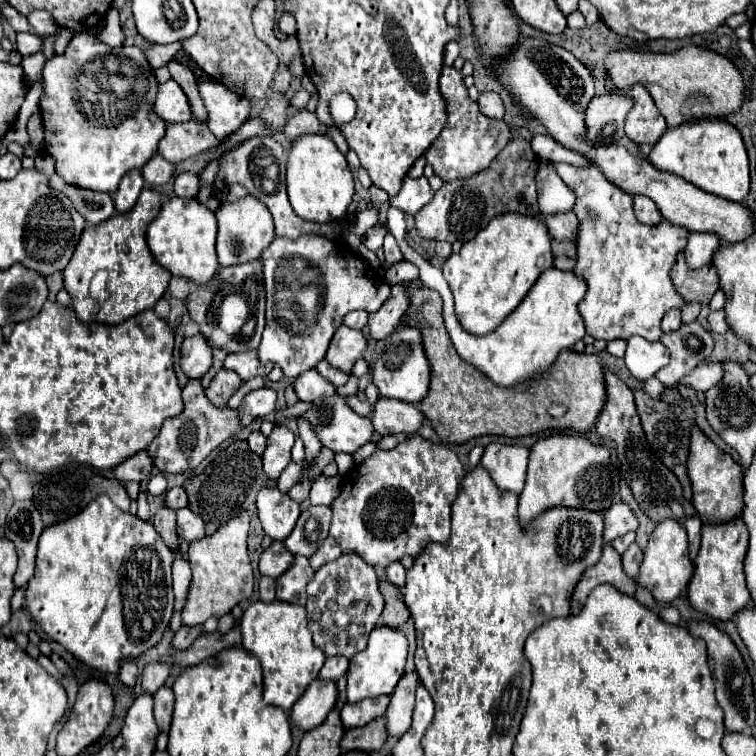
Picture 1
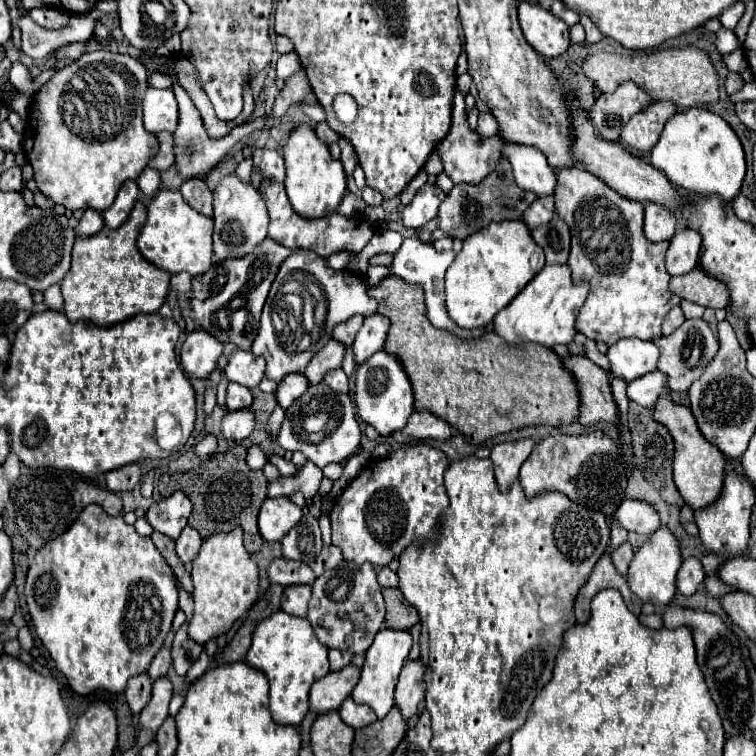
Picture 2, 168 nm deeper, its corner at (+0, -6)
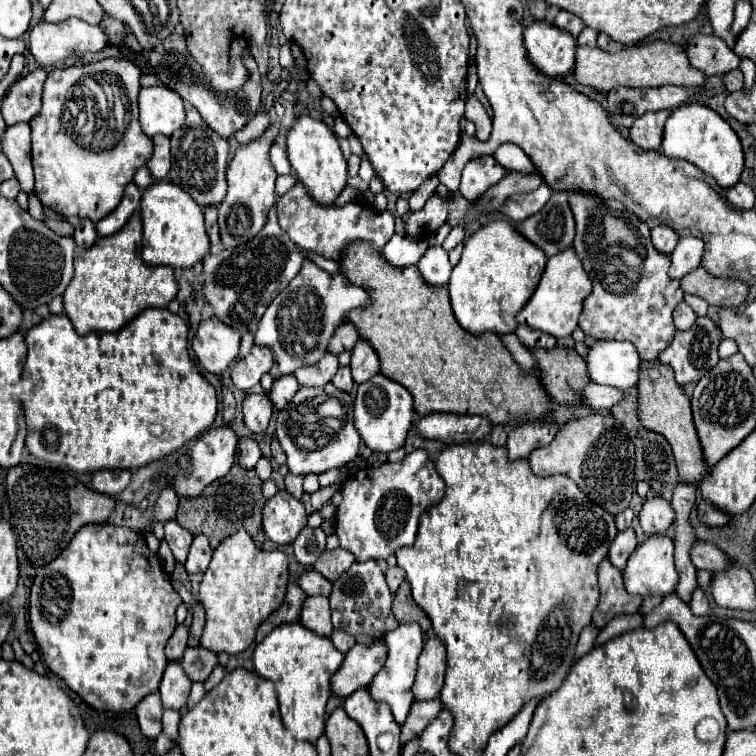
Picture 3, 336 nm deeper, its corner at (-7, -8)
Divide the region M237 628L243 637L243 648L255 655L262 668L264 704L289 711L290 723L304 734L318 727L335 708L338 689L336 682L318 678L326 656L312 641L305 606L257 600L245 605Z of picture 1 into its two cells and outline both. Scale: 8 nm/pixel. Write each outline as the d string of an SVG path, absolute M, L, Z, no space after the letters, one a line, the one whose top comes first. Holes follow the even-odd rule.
M257 600L245 605L243 616L238 621L243 648L251 651L262 668L264 704L289 711L307 687L318 678L319 670L326 661L312 641L308 628L308 614L305 606L280 600L263 603Z
M314 679L289 710L290 723L307 734L308 731L318 727L335 708L337 694L336 682Z

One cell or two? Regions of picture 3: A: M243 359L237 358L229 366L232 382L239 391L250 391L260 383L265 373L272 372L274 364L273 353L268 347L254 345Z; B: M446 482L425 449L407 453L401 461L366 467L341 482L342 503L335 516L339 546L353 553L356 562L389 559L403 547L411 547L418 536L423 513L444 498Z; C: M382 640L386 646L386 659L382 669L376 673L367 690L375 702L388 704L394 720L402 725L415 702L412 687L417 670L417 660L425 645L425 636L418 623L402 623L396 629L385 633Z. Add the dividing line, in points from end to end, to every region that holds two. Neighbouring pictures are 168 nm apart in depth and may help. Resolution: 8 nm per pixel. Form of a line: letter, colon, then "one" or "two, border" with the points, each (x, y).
A: one
B: one
C: one

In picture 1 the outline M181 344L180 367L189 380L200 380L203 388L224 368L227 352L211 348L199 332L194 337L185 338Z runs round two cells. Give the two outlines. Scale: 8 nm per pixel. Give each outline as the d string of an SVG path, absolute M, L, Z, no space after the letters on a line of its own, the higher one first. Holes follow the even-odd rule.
M199 332L181 344L180 367L189 380L201 380L212 363L212 348Z
M212 348L211 368L200 380L201 384L203 384L203 388L207 388L207 386L209 386L209 382L211 382L211 379L217 375L220 369L224 368L225 358L227 358L227 352L224 352L219 348Z

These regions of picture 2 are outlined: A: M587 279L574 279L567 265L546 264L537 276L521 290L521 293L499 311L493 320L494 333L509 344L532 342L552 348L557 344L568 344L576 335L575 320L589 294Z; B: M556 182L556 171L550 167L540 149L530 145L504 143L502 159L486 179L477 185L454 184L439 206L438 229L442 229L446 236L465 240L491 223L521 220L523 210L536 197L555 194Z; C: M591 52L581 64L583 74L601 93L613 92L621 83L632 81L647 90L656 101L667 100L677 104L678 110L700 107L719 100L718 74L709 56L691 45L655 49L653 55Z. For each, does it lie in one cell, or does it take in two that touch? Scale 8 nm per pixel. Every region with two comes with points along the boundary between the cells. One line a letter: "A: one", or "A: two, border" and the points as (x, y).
A: one
B: two, border (502, 158), (510, 164), (514, 181), (521, 188), (530, 189), (538, 195)
C: one

